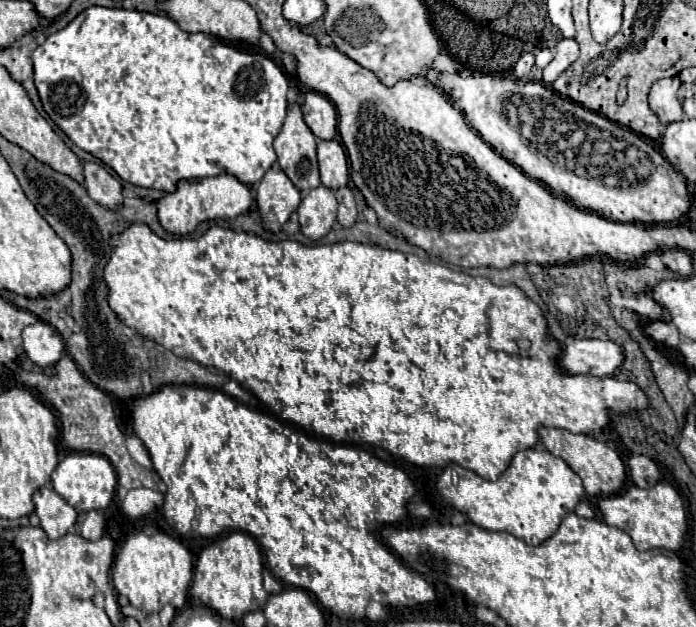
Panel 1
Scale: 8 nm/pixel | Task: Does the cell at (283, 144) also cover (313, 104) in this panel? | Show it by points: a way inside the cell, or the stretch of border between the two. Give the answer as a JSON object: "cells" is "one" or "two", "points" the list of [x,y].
{"cells":"two","points":[[301,106],[303,120],[306,122],[306,125],[308,125],[308,127],[310,128],[310,131],[314,133],[314,135],[317,137],[317,140]]}

